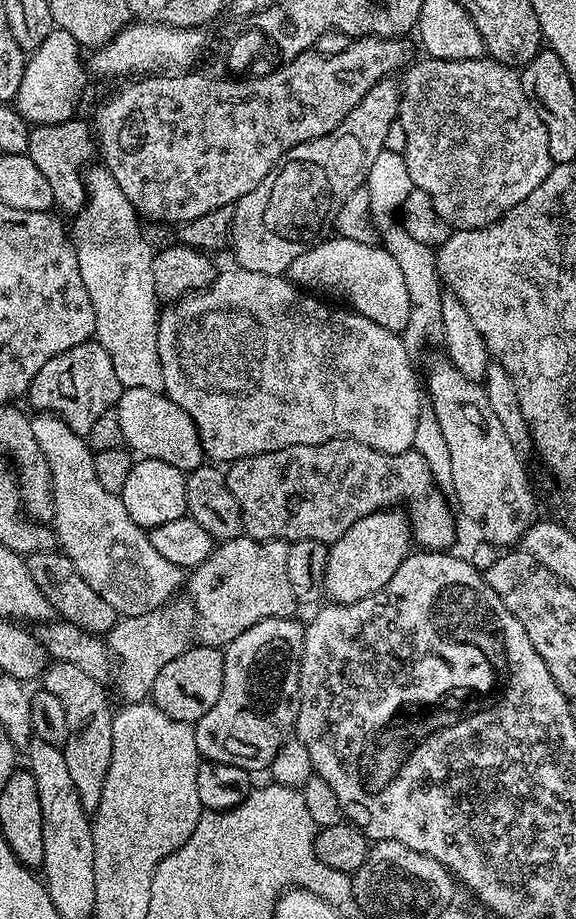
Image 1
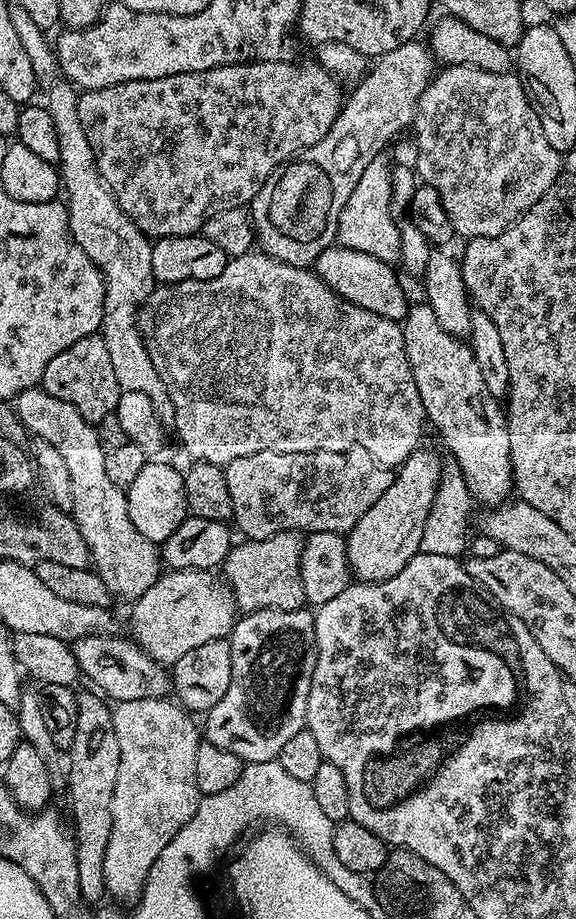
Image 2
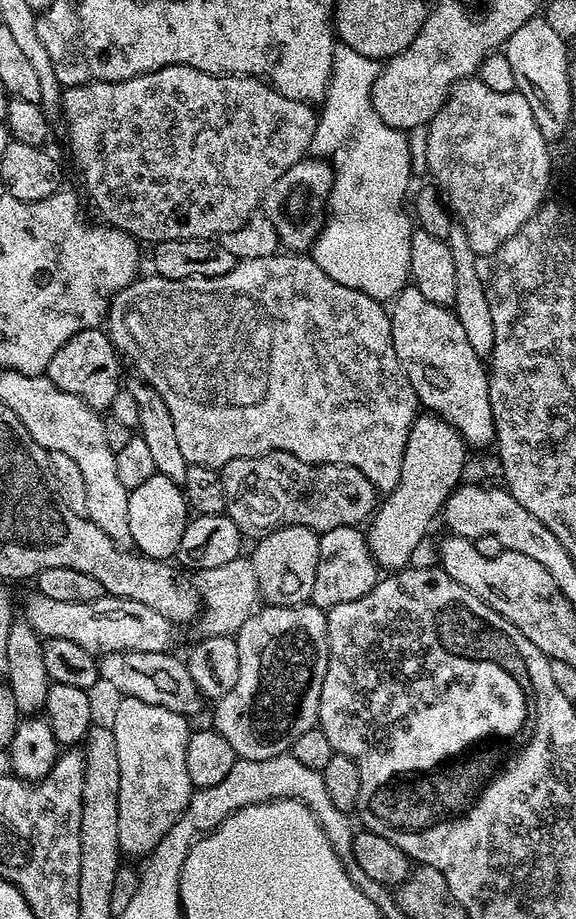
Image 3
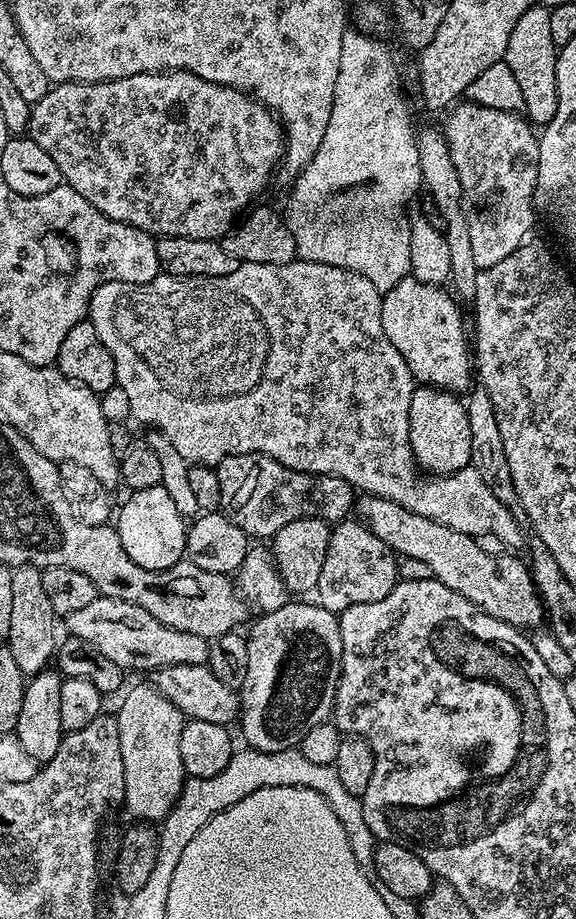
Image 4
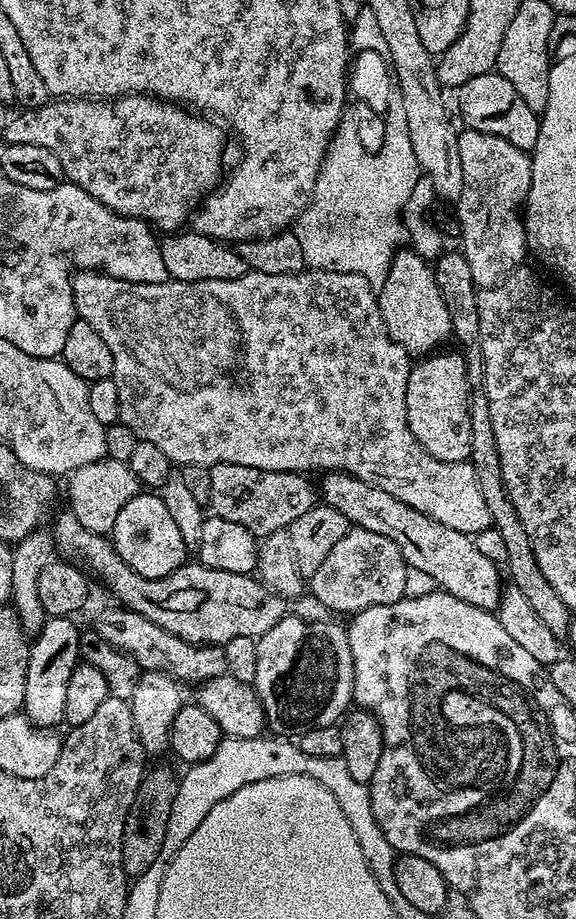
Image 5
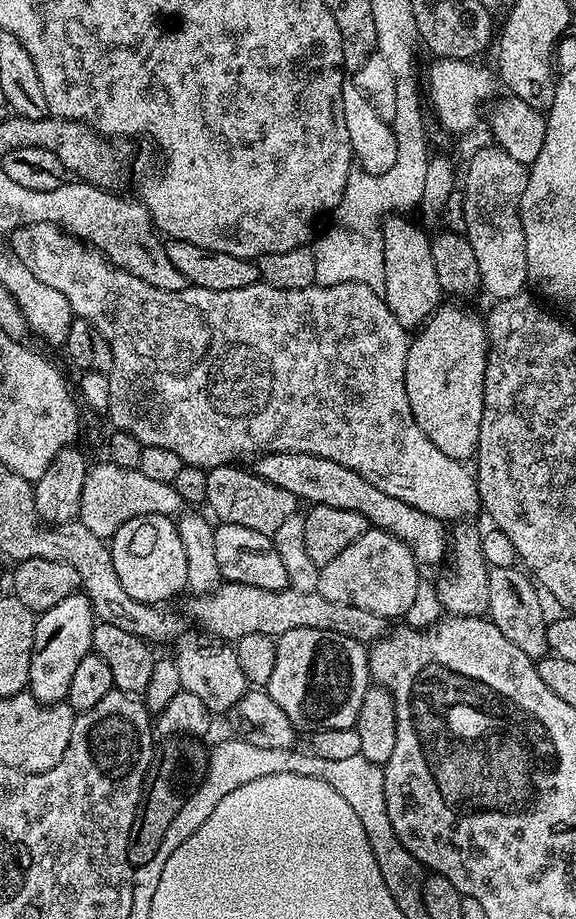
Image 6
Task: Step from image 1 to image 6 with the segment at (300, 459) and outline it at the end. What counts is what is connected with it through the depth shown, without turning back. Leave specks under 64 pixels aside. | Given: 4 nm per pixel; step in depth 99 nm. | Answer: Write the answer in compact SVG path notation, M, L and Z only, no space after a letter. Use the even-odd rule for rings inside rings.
M231 463L207 469L207 511L221 524L247 526L249 530L258 530L271 536L278 530L278 526L282 526L282 522L286 522L286 518L297 515L296 496L290 494L290 490L282 490L282 486L274 486L274 482L266 482L266 478L257 476L255 471L248 469L247 472L240 467L244 466Z

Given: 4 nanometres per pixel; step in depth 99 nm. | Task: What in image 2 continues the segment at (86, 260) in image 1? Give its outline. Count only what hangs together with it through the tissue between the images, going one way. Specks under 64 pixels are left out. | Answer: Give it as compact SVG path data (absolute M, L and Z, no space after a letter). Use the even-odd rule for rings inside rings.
M15 2L9 3L8 9L10 23L14 25L18 39L34 66L39 95L44 95L43 106L50 114L54 122L54 134L58 136L58 171L63 195L68 195L68 229L74 242L82 246L86 258L90 258L90 262L94 262L96 269L104 276L102 335L106 350L110 353L110 363L114 366L114 378L118 378L121 390L146 394L163 425L175 425L174 402L170 402L166 382L162 382L154 362L150 362L150 354L136 325L140 305L154 287L150 266L153 241L142 230L138 230L138 226L134 226L132 219L118 206L114 194L106 186L94 162L94 150L90 150L90 142L86 142L86 130L82 130L82 122L78 122L77 89L61 74L53 45L44 37L47 36L45 29L34 26L30 14L26 14L26 10L22 10L22 6Z

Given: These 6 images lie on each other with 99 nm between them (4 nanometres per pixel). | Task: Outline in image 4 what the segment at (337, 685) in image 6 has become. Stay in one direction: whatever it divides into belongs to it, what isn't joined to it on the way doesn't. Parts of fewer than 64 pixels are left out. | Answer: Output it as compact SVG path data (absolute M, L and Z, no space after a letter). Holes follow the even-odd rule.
M290 602L273 612L265 612L259 617L260 621L246 632L248 637L248 649L250 650L248 665L246 666L246 678L244 685L238 689L240 698L240 714L238 725L240 732L244 735L243 743L250 748L257 748L260 752L277 752L287 748L295 748L302 742L302 738L313 726L325 723L332 715L332 703L336 697L336 687L340 677L340 663L342 662L342 638L340 637L340 622L337 613L326 610L319 602L312 604L296 604Z

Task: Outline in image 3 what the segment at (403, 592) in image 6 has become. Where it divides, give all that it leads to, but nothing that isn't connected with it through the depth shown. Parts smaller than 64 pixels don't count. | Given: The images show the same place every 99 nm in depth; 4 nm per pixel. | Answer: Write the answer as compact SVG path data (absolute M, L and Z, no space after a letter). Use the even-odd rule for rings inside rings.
M338 526L319 533L319 538L318 574L314 574L311 603L327 610L368 594L376 584L378 569L376 559L370 554L367 535L356 526Z

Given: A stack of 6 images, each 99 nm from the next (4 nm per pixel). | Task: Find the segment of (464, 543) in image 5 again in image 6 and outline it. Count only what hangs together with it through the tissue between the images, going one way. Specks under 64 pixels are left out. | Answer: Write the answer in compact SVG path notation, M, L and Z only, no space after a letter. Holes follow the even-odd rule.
M265 452L254 460L254 471L257 476L266 478L266 482L274 482L274 486L282 486L282 490L290 490L297 501L309 500L309 505L330 506L334 510L350 510L354 514L362 514L373 528L381 528L394 538L406 542L414 554L417 564L427 566L436 564L446 556L446 524L430 514L422 514L414 506L402 502L398 498L390 498L390 494L382 494L374 482L366 482L362 474L354 474L350 466L342 466L339 462L330 462L330 458L318 458L314 454L298 454L297 452Z

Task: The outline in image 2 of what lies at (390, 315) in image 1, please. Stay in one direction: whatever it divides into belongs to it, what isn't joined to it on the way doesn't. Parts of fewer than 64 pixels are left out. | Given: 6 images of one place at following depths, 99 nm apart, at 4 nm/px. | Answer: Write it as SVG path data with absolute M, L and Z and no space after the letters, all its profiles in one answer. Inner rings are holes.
M339 246L327 248L314 265L316 275L343 300L349 300L354 302L354 306L370 310L370 314L378 314L382 318L400 322L408 313L410 300L404 297L404 288L392 268L395 267L387 260L379 260L362 250L350 250Z

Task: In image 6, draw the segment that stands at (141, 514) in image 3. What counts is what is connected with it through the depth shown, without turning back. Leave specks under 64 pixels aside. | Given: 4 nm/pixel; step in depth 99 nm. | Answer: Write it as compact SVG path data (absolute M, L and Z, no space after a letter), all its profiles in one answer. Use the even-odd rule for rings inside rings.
M142 514L138 518L130 518L130 522L122 522L122 526L118 526L118 530L110 537L110 547L112 557L114 558L114 570L118 570L118 582L122 582L122 586L126 589L126 594L130 594L130 598L134 598L143 604L151 604L153 606L163 605L163 600L168 600L171 596L178 592L184 592L188 587L188 579L186 578L186 550L182 547L182 538L176 529L176 520L170 516L162 514Z

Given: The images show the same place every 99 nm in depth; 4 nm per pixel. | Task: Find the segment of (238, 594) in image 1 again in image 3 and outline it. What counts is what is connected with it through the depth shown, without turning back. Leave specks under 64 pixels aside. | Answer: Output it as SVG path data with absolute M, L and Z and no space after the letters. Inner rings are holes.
M306 526L275 528L255 541L256 549L250 553L254 574L258 578L261 597L272 606L307 604L312 599L314 574L318 574L318 546L316 531Z

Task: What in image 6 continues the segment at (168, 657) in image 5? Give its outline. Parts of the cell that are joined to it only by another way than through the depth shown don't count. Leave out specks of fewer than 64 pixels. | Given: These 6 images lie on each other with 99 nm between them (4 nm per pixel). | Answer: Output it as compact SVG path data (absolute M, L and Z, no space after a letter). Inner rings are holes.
M186 630L174 641L174 659L181 689L202 698L213 714L231 713L234 702L238 702L238 698L242 698L250 688L246 674L242 674L242 666L238 666L238 654L231 643L200 636Z

